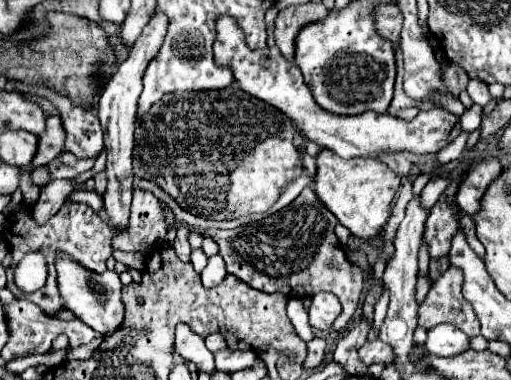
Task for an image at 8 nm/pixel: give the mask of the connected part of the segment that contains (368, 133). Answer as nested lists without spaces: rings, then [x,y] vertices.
[[[231,17],[217,19],[217,41],[213,43],[213,51],[219,65],[229,65],[233,69],[235,79],[243,91],[281,109],[297,123],[297,129],[305,133],[309,141],[335,151],[343,159],[379,157],[389,151],[437,153],[461,133],[461,119],[441,107],[421,111],[411,121],[403,121],[389,113],[361,113],[357,117],[337,117],[335,113],[327,113],[313,101],[309,87],[303,81],[301,69],[295,63],[289,65],[277,47],[267,51],[251,51],[245,43],[245,35],[241,29],[237,29],[237,23]]]

